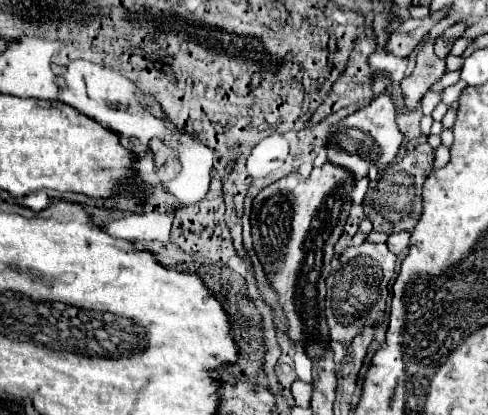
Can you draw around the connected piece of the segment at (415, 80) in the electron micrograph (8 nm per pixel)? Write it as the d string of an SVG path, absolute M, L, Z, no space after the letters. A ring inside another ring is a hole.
M446 17L433 26L429 32L427 43L417 53L415 71L399 83L401 93L403 93L403 103L405 103L407 111L415 111L419 107L419 101L423 99L423 95L445 75L445 61L441 61L433 53L433 45L447 28L458 22L456 17Z

